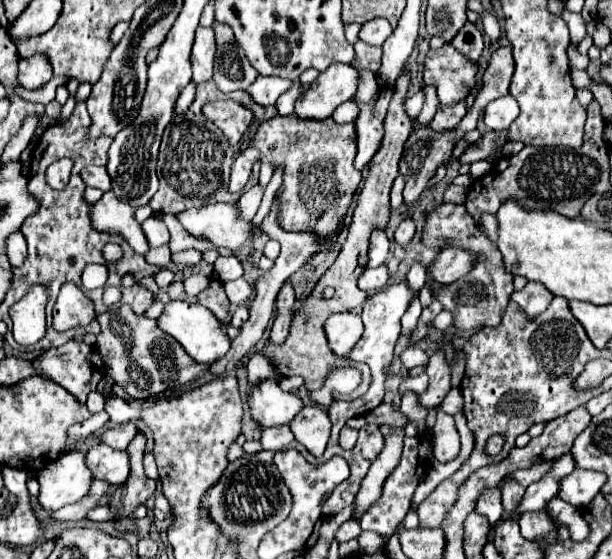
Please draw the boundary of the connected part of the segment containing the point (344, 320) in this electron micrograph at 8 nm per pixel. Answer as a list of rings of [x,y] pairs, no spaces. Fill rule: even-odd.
[[[335,313],[325,321],[325,337],[335,355],[345,357],[363,335],[361,317],[355,313]]]

